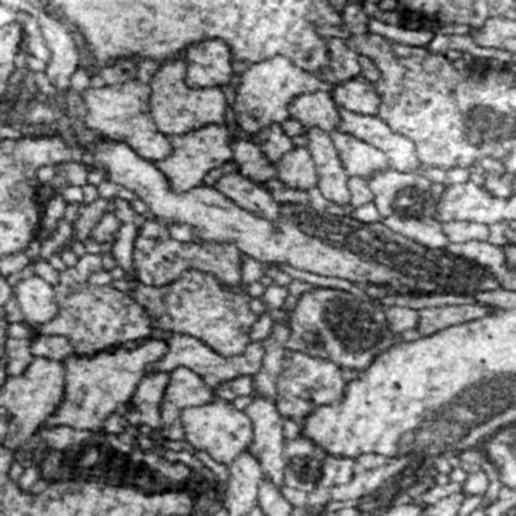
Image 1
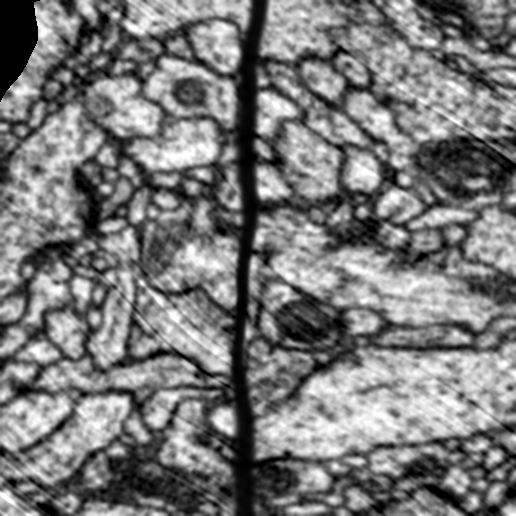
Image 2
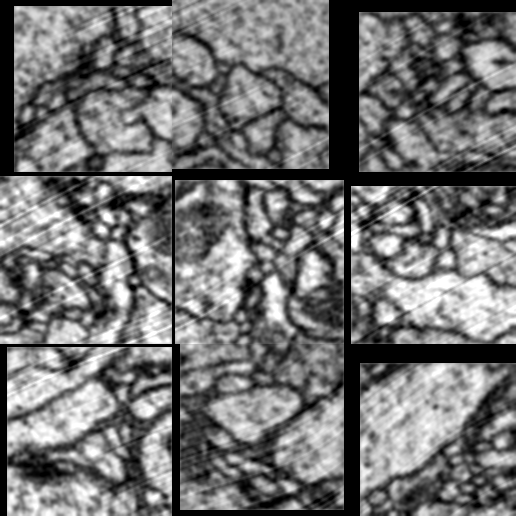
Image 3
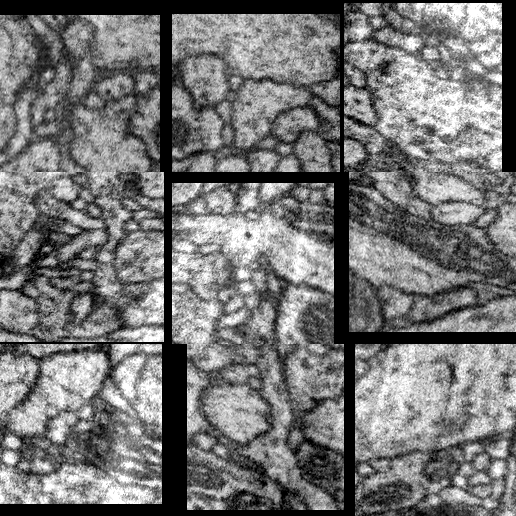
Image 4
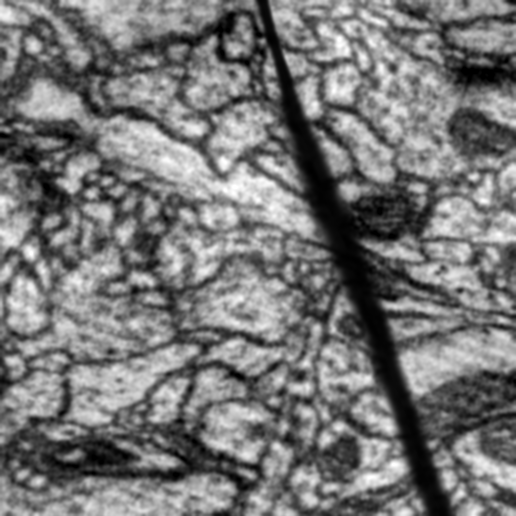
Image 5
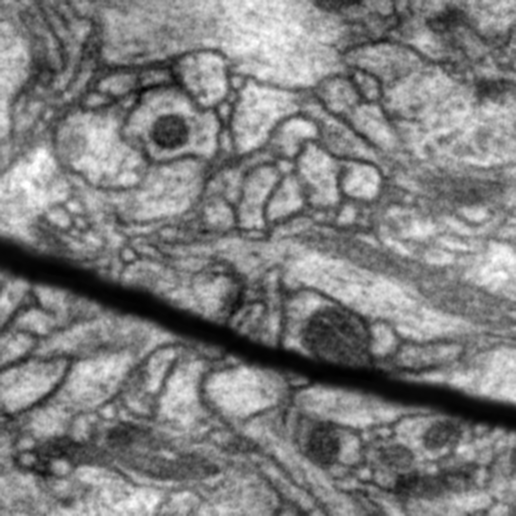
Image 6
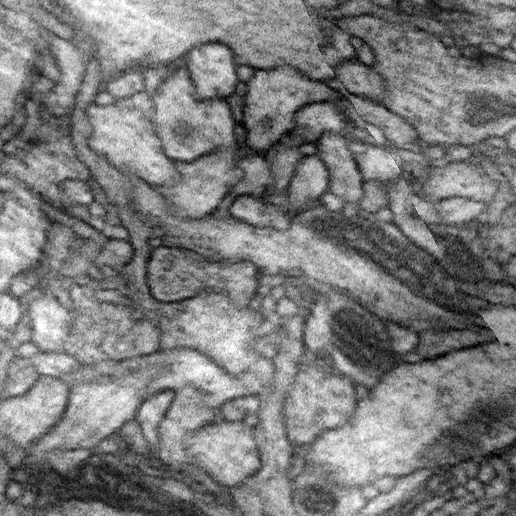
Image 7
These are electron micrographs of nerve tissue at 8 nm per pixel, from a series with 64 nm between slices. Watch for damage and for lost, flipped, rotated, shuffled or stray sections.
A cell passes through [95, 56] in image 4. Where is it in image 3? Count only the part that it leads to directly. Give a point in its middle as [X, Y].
[265, 13]

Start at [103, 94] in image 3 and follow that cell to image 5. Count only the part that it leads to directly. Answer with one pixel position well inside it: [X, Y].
[153, 91]

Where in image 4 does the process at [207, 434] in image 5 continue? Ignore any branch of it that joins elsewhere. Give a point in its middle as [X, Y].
[239, 412]

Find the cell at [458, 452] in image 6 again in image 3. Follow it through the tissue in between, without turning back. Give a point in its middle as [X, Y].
[448, 492]

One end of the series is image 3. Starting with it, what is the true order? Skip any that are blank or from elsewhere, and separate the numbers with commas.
3, 2, 6, 4, 7, 1, 5

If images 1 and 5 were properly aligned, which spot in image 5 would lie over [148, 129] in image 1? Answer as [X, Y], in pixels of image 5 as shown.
[181, 108]

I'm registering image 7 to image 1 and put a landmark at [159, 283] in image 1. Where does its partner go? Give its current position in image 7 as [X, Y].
[173, 300]

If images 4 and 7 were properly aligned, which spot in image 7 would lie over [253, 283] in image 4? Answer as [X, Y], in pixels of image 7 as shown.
[284, 289]

